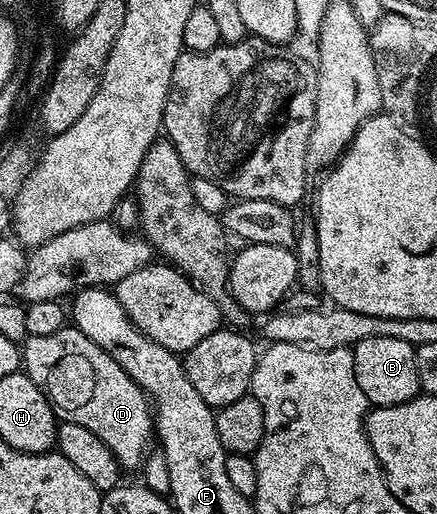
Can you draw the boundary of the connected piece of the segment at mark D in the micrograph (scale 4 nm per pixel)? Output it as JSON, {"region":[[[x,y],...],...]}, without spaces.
{"region":[[[66,324],[59,332],[51,332],[51,336],[29,336],[23,343],[23,370],[29,375],[29,378],[38,388],[45,393],[49,403],[53,406],[53,412],[61,422],[70,422],[71,424],[83,424],[90,432],[95,432],[107,448],[117,458],[118,464],[126,471],[133,470],[142,465],[146,454],[151,449],[151,443],[155,438],[155,414],[151,409],[151,403],[145,394],[123,372],[115,360],[99,344],[95,344],[83,332],[72,324]]]}

